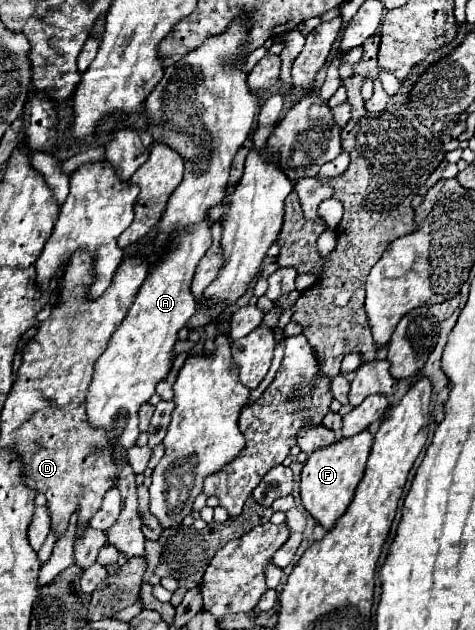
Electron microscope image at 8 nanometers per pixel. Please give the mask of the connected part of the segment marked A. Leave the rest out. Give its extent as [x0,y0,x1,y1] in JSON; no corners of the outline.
[87,218,211,452]

